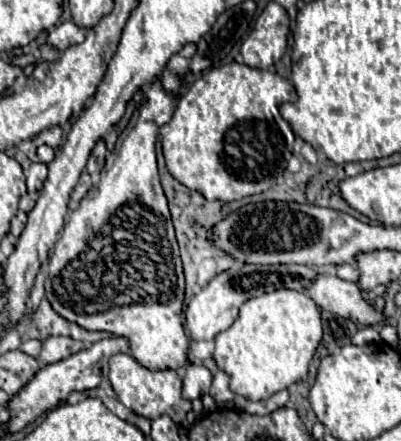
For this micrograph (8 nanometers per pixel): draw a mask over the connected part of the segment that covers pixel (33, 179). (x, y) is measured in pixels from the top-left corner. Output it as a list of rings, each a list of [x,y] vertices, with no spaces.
[[[32,163],[30,169],[28,169],[28,175],[26,175],[26,183],[28,183],[28,191],[30,193],[36,193],[42,189],[42,183],[46,181],[46,175],[48,175],[48,169],[44,163]]]

